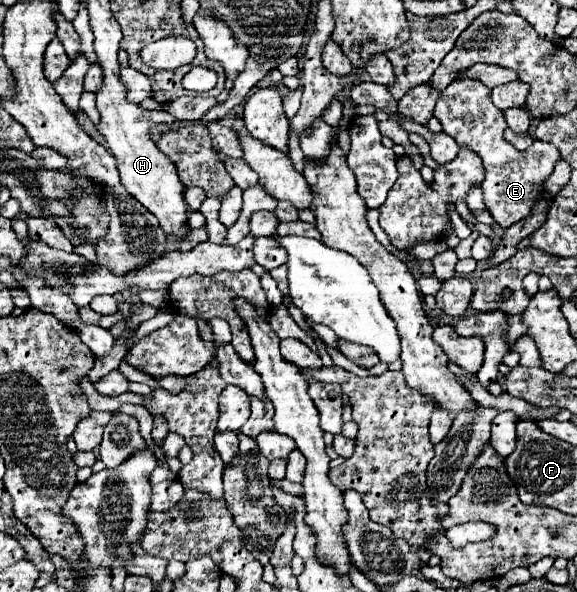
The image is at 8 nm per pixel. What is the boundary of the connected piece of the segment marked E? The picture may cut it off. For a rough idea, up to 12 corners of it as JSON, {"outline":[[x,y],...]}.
{"outline":[[457,78],[434,109],[483,160],[483,202],[501,228],[531,214],[561,160],[517,150],[479,80]]}

